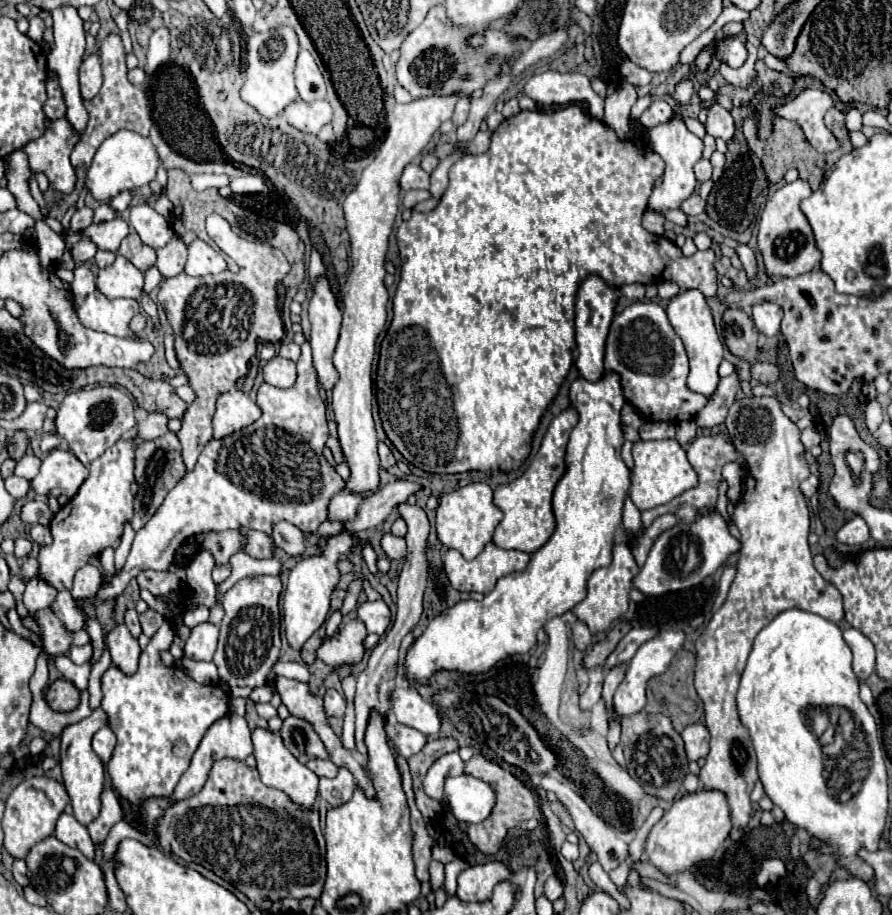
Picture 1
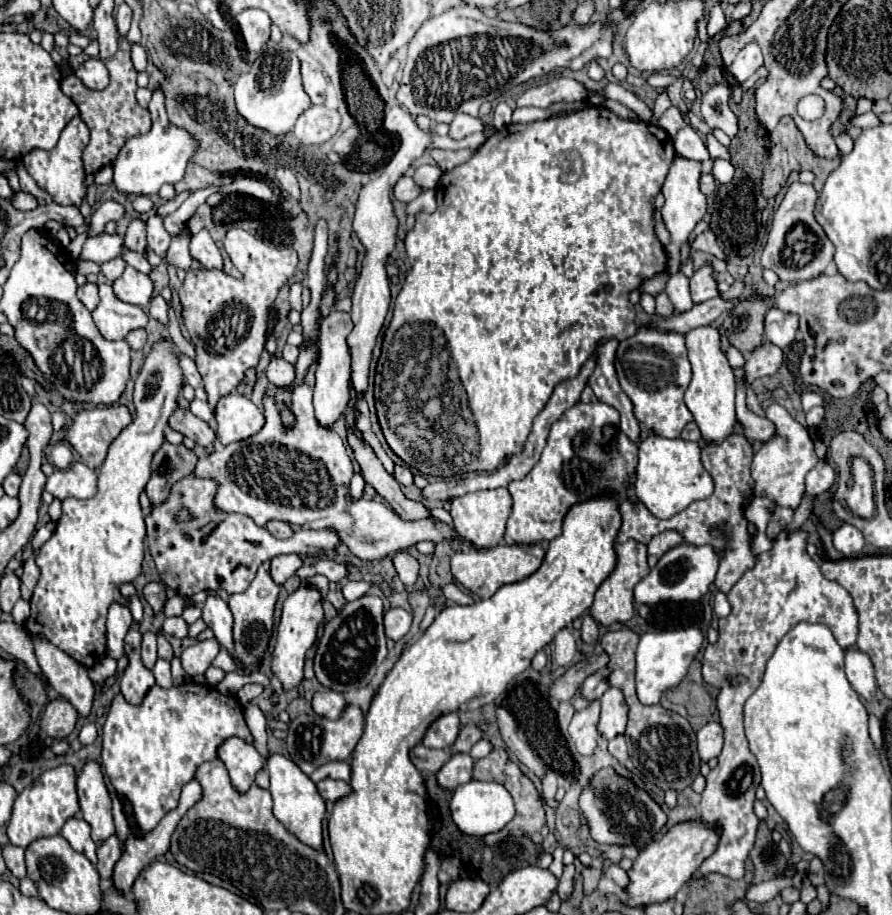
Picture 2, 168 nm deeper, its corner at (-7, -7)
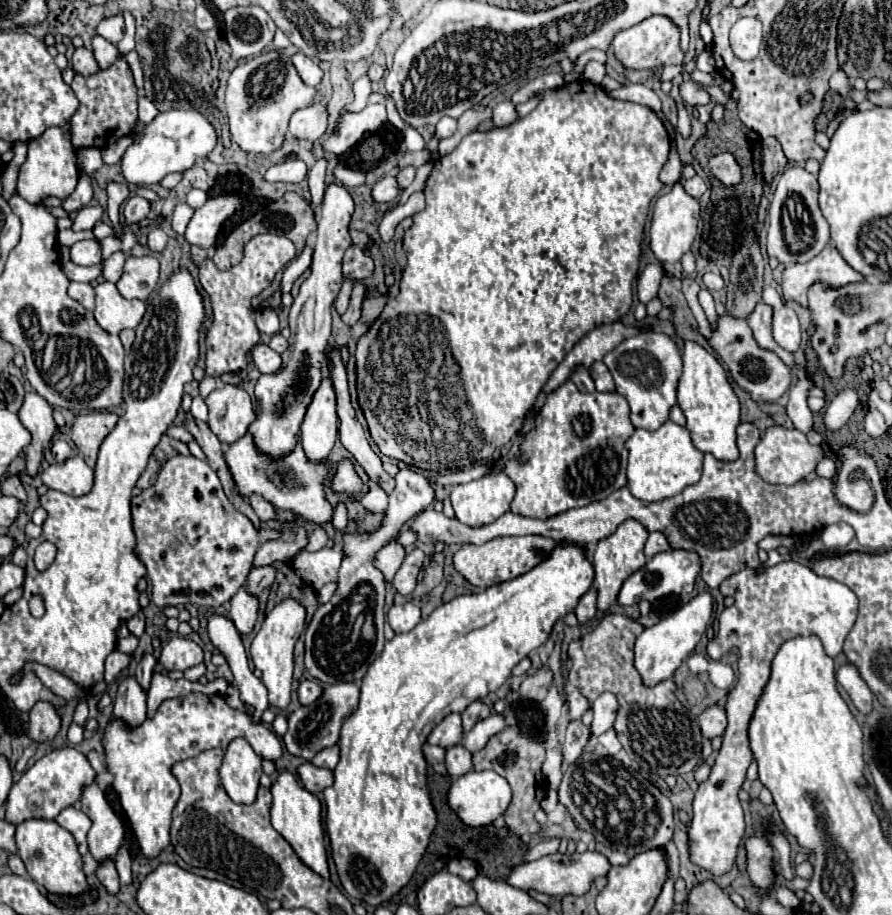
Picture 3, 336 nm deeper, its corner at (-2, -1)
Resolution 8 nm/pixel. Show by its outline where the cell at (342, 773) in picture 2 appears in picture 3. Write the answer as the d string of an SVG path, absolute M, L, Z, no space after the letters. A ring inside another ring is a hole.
M332 745L332 747L326 747L326 749L318 751L316 757L312 759L312 763L332 771L338 765L338 759L340 759L340 749L338 749L338 745Z

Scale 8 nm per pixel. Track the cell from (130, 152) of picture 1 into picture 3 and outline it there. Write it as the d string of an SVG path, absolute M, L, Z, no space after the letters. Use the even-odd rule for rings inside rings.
M170 109L158 113L158 117L134 137L134 143L126 149L122 157L122 171L126 181L134 185L154 185L164 179L164 175L174 171L190 169L198 159L204 159L216 147L218 135L214 125L194 109Z

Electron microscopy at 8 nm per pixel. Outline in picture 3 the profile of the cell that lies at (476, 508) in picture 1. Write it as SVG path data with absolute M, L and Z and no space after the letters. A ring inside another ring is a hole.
M492 473L484 479L456 485L450 499L456 519L470 527L482 527L510 509L514 493L516 487L504 473Z

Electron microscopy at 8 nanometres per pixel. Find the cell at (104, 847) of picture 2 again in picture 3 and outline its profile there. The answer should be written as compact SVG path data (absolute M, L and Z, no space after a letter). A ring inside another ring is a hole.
M108 861L106 865L100 865L98 871L96 871L96 877L98 877L98 881L104 885L104 889L110 895L116 895L118 893L120 881L118 881L118 873L116 873L116 867L114 867L112 861Z

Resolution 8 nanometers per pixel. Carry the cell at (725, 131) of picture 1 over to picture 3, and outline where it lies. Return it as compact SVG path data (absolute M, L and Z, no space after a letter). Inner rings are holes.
M684 81L680 85L680 97L690 105L690 107L696 107L696 105L706 105L710 101L710 95L706 93L706 89L694 81Z

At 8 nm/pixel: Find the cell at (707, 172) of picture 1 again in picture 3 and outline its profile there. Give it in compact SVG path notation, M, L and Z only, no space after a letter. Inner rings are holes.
M696 175L696 177L692 177L692 179L688 179L688 181L682 181L682 185L684 185L684 189L686 189L686 193L688 195L692 195L694 199L700 199L702 197L702 193L706 191L706 185L704 185L704 181Z

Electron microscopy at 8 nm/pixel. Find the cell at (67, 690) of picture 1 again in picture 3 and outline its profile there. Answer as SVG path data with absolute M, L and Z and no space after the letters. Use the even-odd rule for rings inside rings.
M40 701L38 705L34 705L34 709L30 711L28 737L38 743L52 741L56 737L58 729L60 729L60 717L54 711L54 707L46 701Z

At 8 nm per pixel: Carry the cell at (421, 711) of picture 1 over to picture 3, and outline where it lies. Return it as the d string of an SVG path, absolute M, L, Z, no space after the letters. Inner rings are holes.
M450 713L448 717L444 717L444 719L434 727L434 731L432 731L430 737L428 737L428 743L448 749L448 747L454 747L454 745L462 743L462 739L464 739L462 719L460 719L458 713Z

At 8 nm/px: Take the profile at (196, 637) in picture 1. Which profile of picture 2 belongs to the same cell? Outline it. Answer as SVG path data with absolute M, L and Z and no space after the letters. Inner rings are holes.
M215 637L205 639L205 641L195 641L193 645L189 645L181 653L185 673L191 675L191 677L203 675L207 671L207 667L213 663L213 659L217 657L219 649L221 649L221 645L219 645L219 641Z

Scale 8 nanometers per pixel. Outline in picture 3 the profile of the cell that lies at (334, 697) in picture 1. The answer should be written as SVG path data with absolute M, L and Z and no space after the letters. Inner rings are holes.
M304 679L304 681L300 683L300 687L298 687L298 701L300 701L302 705L314 703L320 695L322 695L322 687L320 687L316 681Z

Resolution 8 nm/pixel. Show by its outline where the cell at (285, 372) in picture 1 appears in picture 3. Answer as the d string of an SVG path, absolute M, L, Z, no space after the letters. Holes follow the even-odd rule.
M258 343L252 347L252 361L260 373L274 373L274 369L278 369L280 365L280 355L272 351L268 345Z

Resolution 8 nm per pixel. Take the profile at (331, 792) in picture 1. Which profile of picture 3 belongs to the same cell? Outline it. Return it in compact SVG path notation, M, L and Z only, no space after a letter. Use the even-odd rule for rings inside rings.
M304 761L302 765L298 765L298 777L302 781L302 785L310 791L310 793L320 793L326 787L330 787L334 783L332 771L330 769L322 769L312 765L310 761Z

